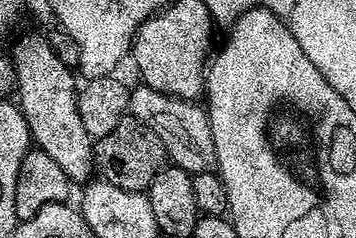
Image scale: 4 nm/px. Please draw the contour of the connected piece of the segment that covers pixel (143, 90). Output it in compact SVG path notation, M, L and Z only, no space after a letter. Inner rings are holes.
M143 83L137 86L128 94L128 113L162 139L169 162L191 174L215 172L217 153L214 151L214 135L210 131L207 108L195 101L154 91L154 87Z

